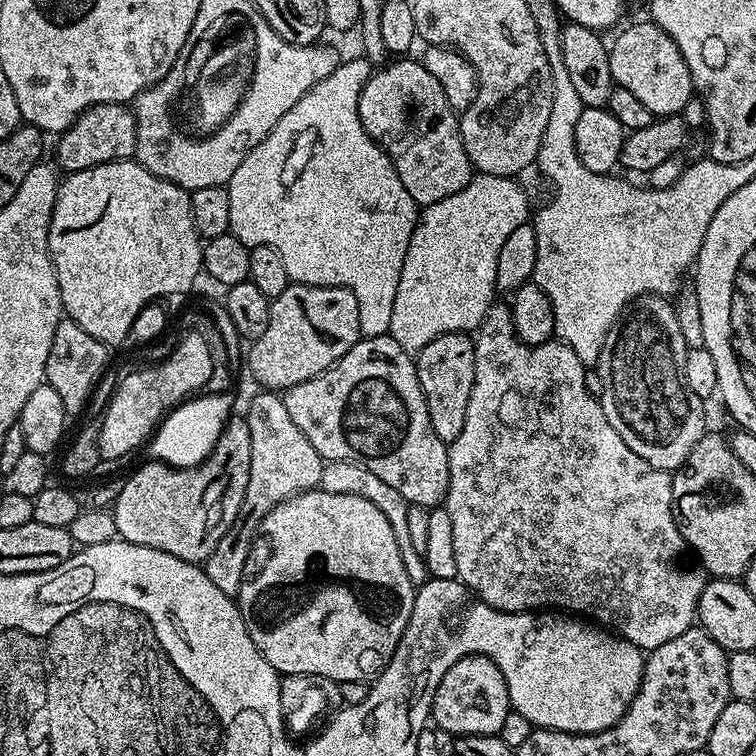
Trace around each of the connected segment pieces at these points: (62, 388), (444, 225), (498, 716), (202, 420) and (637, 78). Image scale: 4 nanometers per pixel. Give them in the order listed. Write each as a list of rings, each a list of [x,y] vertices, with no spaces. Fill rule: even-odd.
[[[67,318],[58,322],[58,330],[54,330],[54,338],[50,342],[50,358],[46,358],[44,379],[62,397],[62,406],[69,417],[76,418],[97,391],[97,384],[109,367],[108,352],[109,345],[98,342],[98,338],[90,338],[90,334],[86,334],[78,322]]]
[[[481,172],[473,175],[471,182],[458,190],[458,194],[450,194],[450,198],[442,198],[442,202],[427,205],[419,213],[414,234],[410,237],[410,246],[407,247],[405,262],[402,264],[402,278],[395,291],[394,310],[391,311],[387,333],[394,342],[398,342],[398,346],[402,346],[402,350],[415,354],[434,342],[434,338],[442,338],[442,334],[472,334],[479,328],[498,296],[498,254],[502,254],[506,238],[510,238],[514,230],[525,227],[530,220],[528,196],[520,182],[511,176]]]
[[[467,656],[454,662],[454,666],[446,670],[442,682],[438,682],[438,690],[432,699],[430,720],[441,733],[449,732],[452,738],[495,736],[502,730],[502,721],[509,711],[506,678],[502,670],[498,670],[490,658]]]
[[[200,394],[173,409],[161,421],[148,444],[153,459],[175,468],[188,468],[200,464],[212,452],[222,430],[232,415],[232,394]]]
[[[632,24],[616,41],[611,41],[608,57],[610,58],[610,74],[619,87],[631,90],[642,101],[646,110],[650,110],[653,117],[675,116],[684,109],[686,102],[694,95],[690,70],[686,66],[686,58],[674,46],[674,38],[663,32],[657,24]]]

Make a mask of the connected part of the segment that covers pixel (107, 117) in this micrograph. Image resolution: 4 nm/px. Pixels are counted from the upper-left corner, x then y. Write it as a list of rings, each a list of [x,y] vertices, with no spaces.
[[[96,104],[81,112],[57,140],[55,163],[65,173],[81,172],[111,160],[127,160],[136,155],[136,113],[122,104]]]

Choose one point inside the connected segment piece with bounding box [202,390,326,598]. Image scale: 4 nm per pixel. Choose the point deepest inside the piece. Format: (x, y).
(282, 463)

